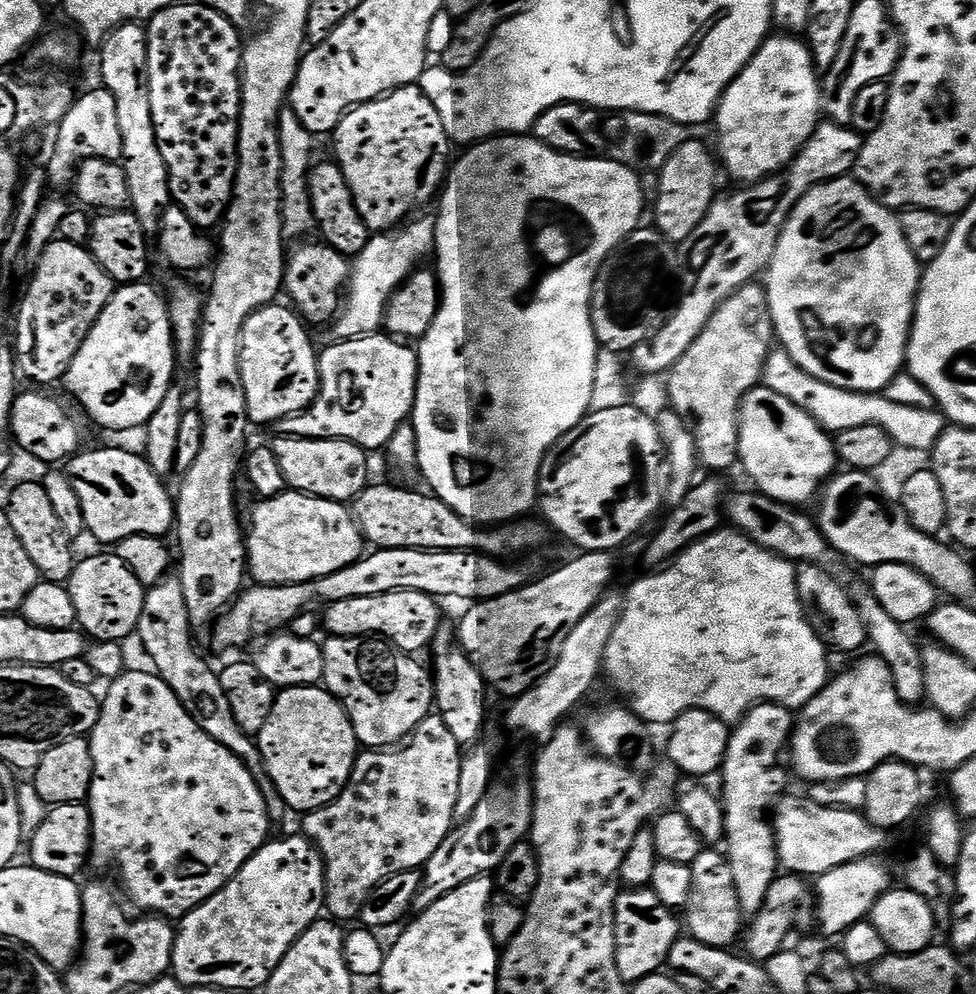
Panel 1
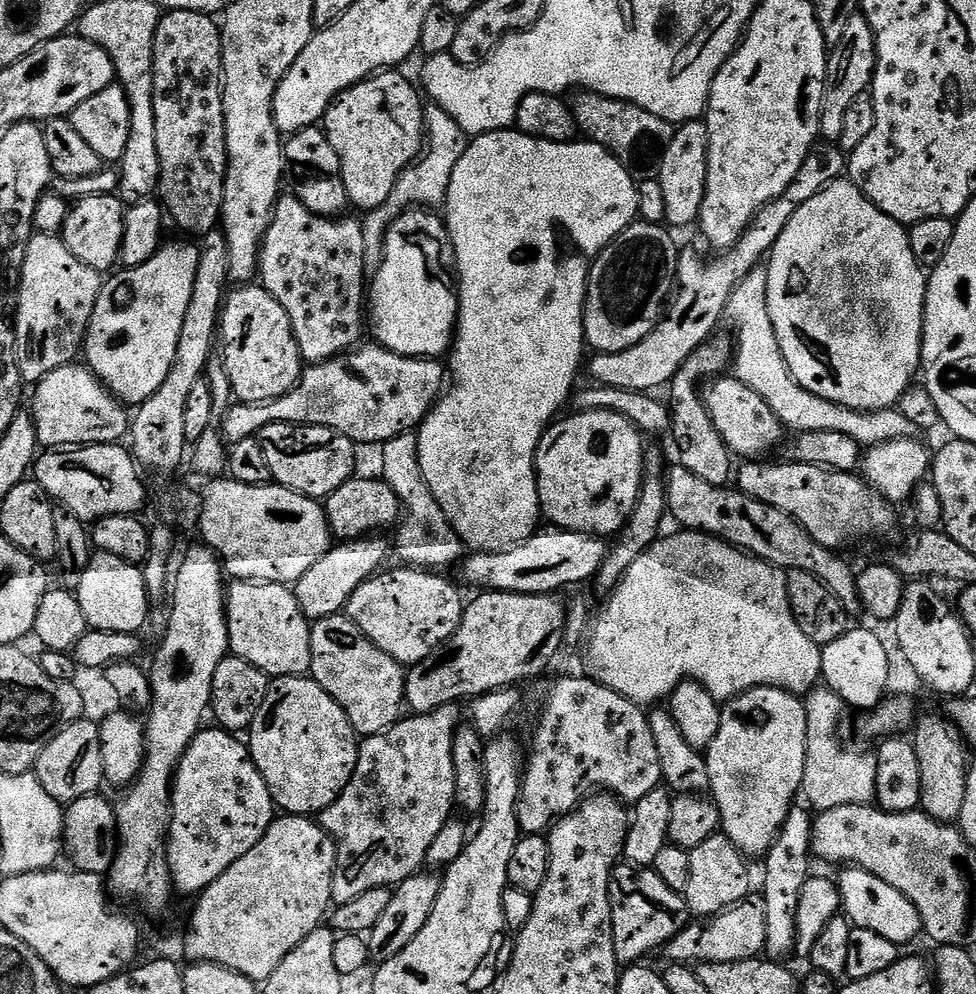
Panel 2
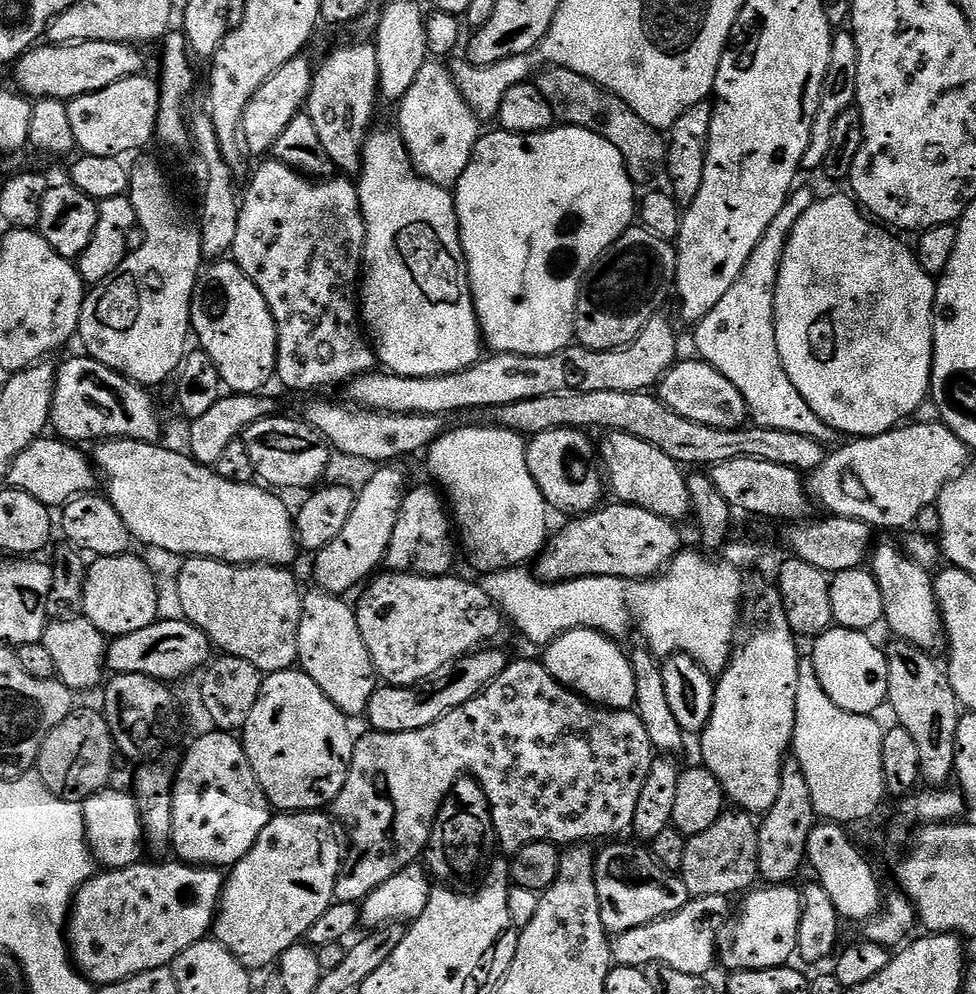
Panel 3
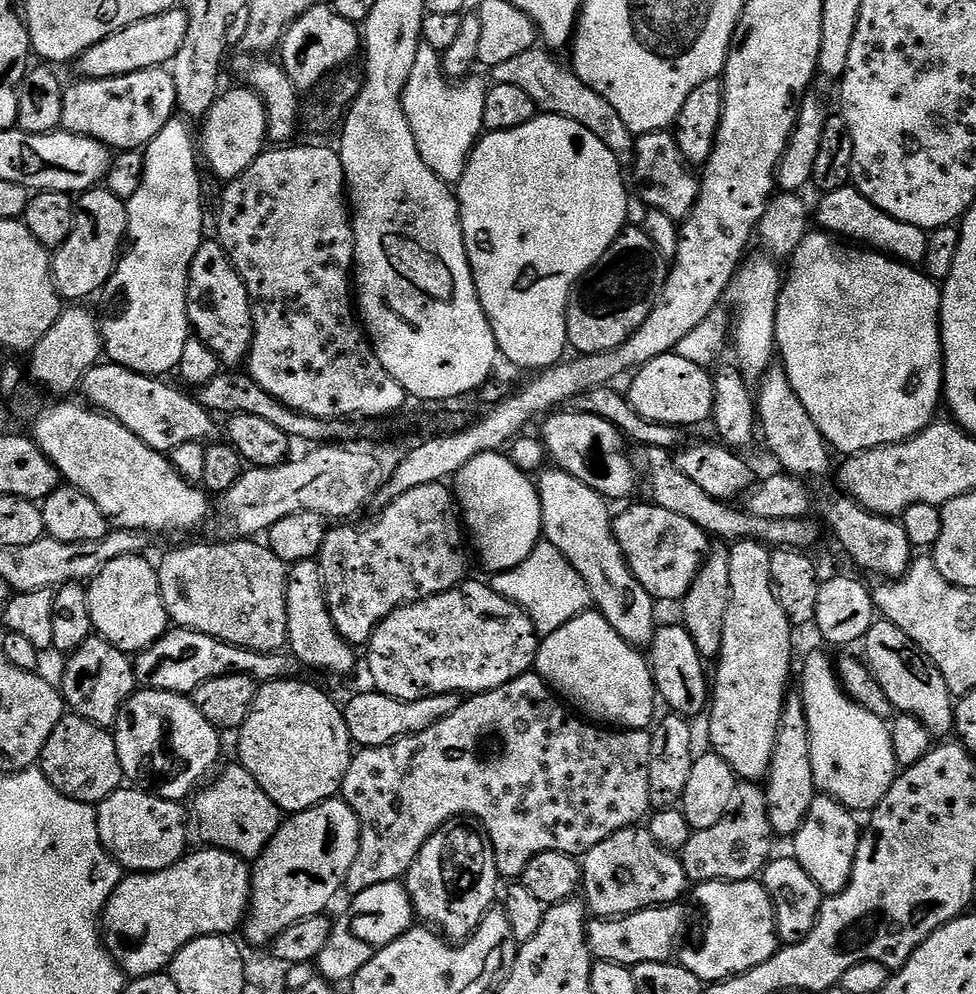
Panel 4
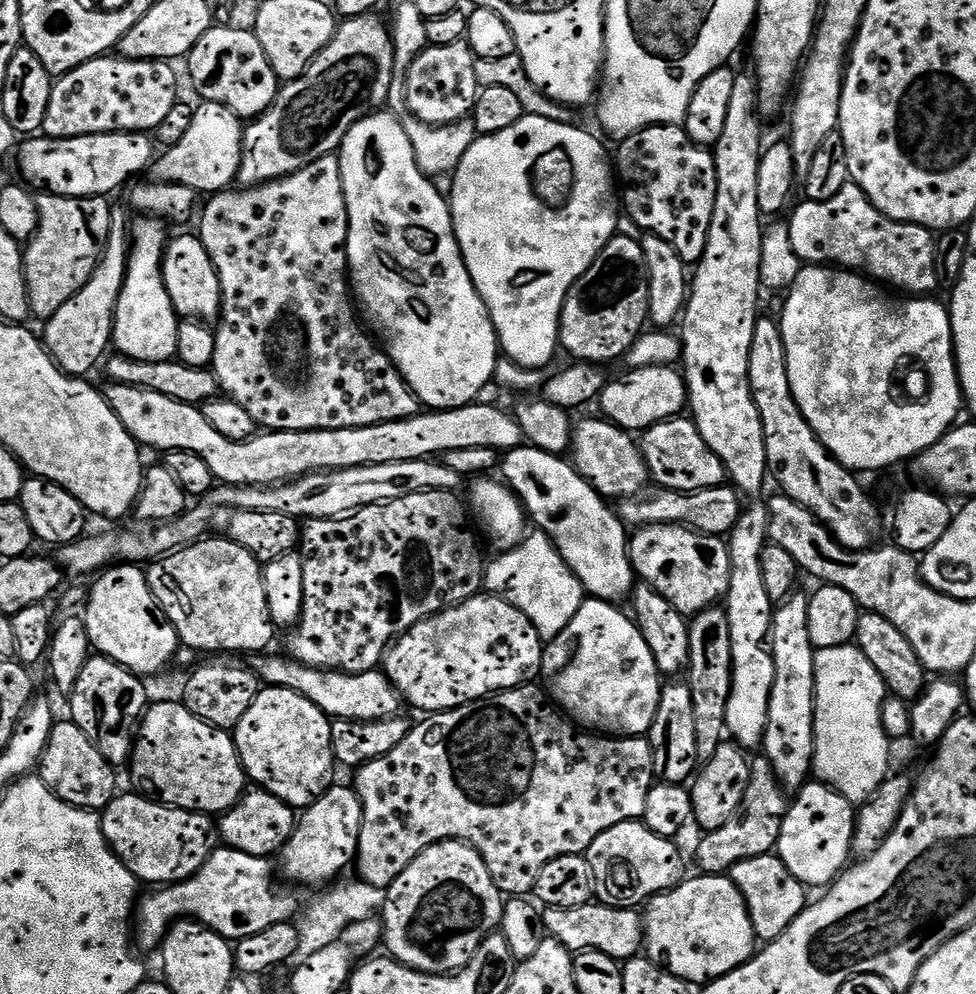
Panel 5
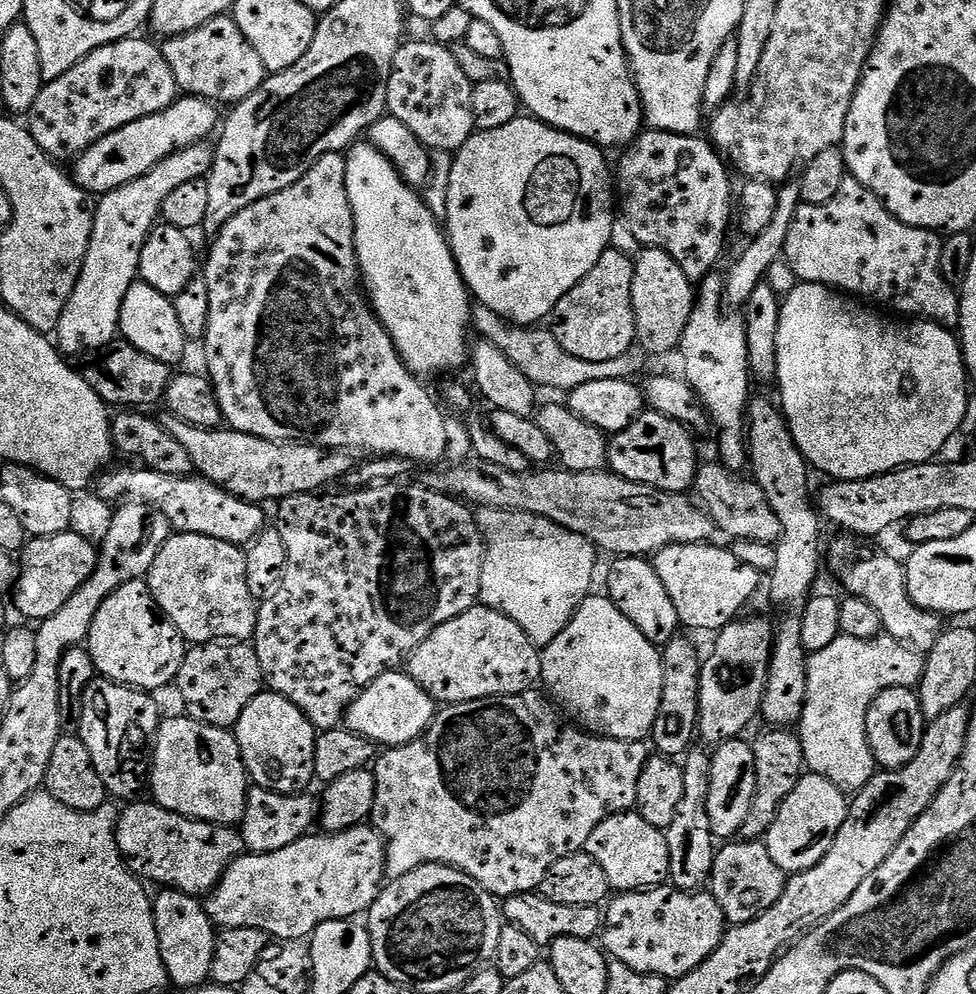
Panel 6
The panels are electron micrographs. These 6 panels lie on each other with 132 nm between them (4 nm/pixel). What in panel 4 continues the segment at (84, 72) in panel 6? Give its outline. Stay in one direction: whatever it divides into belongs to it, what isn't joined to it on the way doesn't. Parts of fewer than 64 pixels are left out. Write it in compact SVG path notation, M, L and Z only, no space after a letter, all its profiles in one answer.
M167 67L147 68L114 78L80 78L77 81L64 89L60 128L70 134L94 138L110 150L143 149L177 111L174 78Z

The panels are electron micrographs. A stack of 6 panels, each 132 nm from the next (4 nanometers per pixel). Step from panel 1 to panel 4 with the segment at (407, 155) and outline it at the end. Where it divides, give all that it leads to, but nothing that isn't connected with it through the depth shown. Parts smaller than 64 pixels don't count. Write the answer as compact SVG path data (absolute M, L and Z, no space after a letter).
M318 2L310 10L306 10L306 14L299 16L290 26L290 30L286 30L284 40L278 49L278 60L285 74L290 78L290 82L296 86L297 93L308 94L317 86L323 84L333 72L351 65L356 52L358 56L361 48L361 29L357 25L351 24L346 18L342 18L342 14L338 14L327 3Z

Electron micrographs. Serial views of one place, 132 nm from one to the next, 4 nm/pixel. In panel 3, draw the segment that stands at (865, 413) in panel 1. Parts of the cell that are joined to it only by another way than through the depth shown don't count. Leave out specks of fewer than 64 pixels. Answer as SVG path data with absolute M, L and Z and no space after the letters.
M803 186L797 187L788 197L782 210L778 210L774 222L770 222L770 226L766 226L766 234L762 234L758 246L754 246L754 254L750 254L750 262L746 262L746 266L742 266L742 274L738 274L738 282L734 282L734 286L730 286L730 290L726 290L722 302L718 302L718 306L714 306L714 310L710 310L710 314L706 314L706 318L695 325L695 355L714 370L718 370L718 374L722 374L727 380L734 382L734 386L738 386L738 394L742 394L747 415L755 427L786 430L790 434L806 434L806 438L814 438L822 445L832 446L837 443L838 433L826 422L822 422L822 418L818 418L818 414L814 414L814 410L810 410L806 398L802 398L802 394L798 394L794 382L790 382L790 378L782 366L776 341L776 301L774 297L780 263L788 245L788 236L794 230L794 226L798 226L798 218L802 218L802 214L806 214L806 210L810 210L810 206L816 203L817 199L817 193L814 194Z

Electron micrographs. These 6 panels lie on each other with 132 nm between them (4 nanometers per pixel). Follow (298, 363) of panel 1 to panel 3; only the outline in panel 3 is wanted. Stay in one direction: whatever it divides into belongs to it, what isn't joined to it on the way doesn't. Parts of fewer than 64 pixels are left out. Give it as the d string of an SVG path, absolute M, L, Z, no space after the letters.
M221 258L209 263L201 271L192 295L192 311L190 328L201 349L210 354L214 366L218 366L218 374L222 378L225 389L229 393L241 396L260 394L268 383L273 383L278 358L278 330L274 322L274 314L270 314L270 306L266 306L266 298L262 298L262 290L250 282L250 278L236 265L231 258Z

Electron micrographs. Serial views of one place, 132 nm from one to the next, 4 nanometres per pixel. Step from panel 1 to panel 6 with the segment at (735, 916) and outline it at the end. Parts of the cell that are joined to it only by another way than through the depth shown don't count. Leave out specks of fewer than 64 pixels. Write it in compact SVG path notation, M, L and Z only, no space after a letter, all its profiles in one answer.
M772 726L769 732L761 734L757 740L751 741L754 750L754 774L756 785L754 786L754 803L750 805L750 814L746 822L742 822L740 836L745 840L760 840L767 837L770 826L774 826L774 818L778 818L778 810L782 802L798 786L800 777L805 775L804 751L799 735L795 731L784 726Z

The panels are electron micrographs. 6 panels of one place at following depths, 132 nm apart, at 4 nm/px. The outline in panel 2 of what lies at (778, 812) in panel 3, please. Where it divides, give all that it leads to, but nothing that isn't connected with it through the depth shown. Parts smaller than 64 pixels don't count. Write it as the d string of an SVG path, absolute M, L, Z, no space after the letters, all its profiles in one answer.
M794 806L782 822L778 838L770 846L768 855L763 857L764 864L764 913L766 914L766 942L764 952L771 959L780 962L784 956L792 956L796 946L796 911L802 894L802 886L810 878L808 860L812 854L813 813L807 807Z

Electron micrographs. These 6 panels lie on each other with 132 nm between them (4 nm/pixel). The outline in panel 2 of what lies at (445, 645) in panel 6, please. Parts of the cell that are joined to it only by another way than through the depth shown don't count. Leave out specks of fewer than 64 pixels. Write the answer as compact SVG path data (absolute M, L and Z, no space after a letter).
M398 566L394 572L381 571L372 576L354 590L346 607L346 615L362 630L367 640L377 644L382 651L390 654L401 666L411 666L422 662L448 643L448 639L458 630L464 617L466 607L465 597L460 597L460 592L446 580L445 575L437 574L432 570L421 570L411 566Z

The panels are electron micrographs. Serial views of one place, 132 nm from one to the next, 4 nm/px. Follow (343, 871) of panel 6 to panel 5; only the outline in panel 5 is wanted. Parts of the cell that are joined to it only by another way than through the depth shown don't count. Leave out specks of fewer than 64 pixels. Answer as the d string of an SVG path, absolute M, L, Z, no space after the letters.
M227 846L217 847L207 862L188 880L179 884L161 887L153 896L148 896L138 904L138 944L144 948L159 949L164 943L169 928L187 918L203 924L229 942L239 942L270 926L287 924L297 919L302 904L296 901L292 892L279 892L276 880L272 877L271 859L251 856L242 850Z

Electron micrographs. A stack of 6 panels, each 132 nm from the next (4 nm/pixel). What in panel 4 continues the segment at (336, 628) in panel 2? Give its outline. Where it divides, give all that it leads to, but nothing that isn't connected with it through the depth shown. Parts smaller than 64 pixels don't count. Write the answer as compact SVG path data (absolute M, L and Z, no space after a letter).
M303 560L288 570L288 642L287 647L305 669L317 668L320 672L333 672L348 676L356 668L357 649L343 640L332 621L328 598L324 594L324 579L316 560Z

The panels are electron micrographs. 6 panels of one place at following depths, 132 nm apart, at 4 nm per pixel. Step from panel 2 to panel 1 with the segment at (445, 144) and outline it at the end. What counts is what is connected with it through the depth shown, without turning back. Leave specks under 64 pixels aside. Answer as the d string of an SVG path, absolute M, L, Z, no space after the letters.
M432 214L424 215L417 215L387 232L369 235L367 246L351 261L346 291L330 328L337 341L357 340L359 336L370 336L384 328L388 297L404 283L409 273L419 265L416 264L419 260L427 256L429 259L435 253L436 218Z

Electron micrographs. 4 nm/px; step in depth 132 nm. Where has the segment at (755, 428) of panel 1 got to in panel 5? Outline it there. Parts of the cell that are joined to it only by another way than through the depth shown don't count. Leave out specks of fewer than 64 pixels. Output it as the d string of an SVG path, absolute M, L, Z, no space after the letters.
M675 367L633 368L625 373L621 380L616 380L613 384L612 381L605 383L604 390L598 397L598 405L604 411L601 413L625 432L643 433L646 428L679 417L683 413L680 411L689 407L688 386Z

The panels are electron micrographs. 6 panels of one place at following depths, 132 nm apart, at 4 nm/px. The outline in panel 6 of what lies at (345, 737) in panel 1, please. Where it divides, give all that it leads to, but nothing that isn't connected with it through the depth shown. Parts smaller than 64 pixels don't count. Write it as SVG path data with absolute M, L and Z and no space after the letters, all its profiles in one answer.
M271 690L260 691L250 702L250 706L242 710L242 718L238 718L234 735L249 781L255 787L291 796L303 793L307 789L304 787L313 783L316 774L314 746L318 730L306 718L306 714L286 697Z

